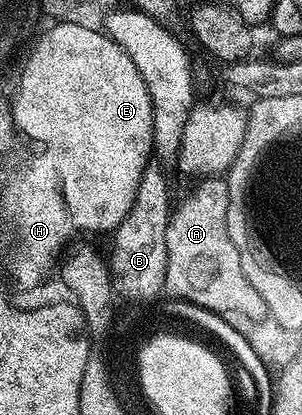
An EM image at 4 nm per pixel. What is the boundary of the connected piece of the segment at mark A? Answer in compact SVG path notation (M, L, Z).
M203 179L196 185L199 186L180 205L178 202L172 208L169 227L165 231L166 292L218 314L236 313L247 321L266 318L265 299L261 299L242 273L240 256L226 229L226 212L229 209L226 180Z

